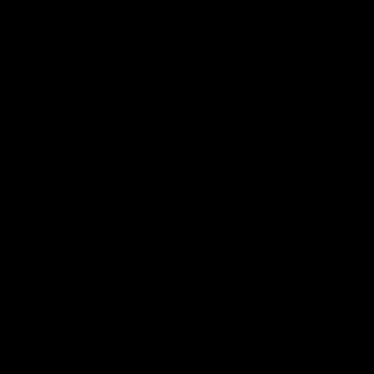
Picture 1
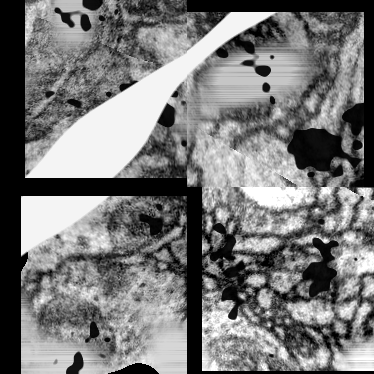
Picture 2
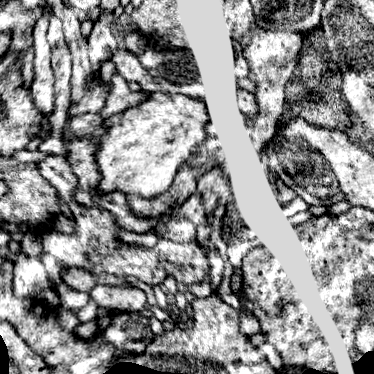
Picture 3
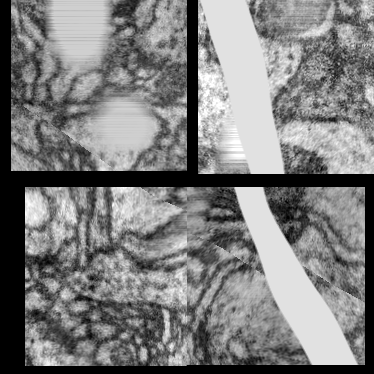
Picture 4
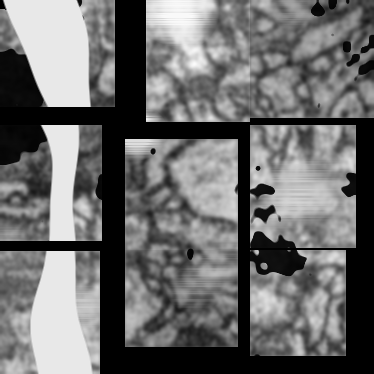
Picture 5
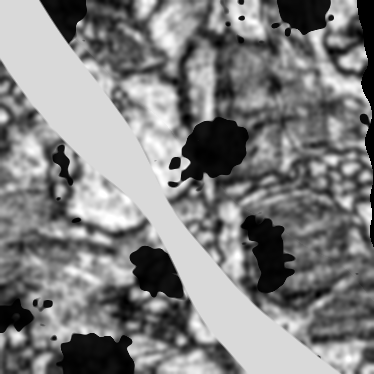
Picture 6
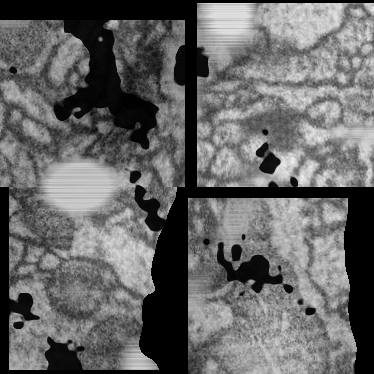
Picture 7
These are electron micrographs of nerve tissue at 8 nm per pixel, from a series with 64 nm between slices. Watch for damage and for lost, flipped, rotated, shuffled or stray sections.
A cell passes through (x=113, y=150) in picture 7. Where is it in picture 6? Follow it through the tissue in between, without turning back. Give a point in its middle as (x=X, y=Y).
(x=123, y=49)

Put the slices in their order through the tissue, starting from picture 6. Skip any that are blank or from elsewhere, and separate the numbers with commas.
6, 5, 7, 2, 3, 4

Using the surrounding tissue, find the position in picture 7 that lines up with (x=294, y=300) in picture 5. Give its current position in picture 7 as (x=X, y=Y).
(x=221, y=146)

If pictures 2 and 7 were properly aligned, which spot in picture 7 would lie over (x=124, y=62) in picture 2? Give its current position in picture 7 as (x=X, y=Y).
(x=207, y=355)

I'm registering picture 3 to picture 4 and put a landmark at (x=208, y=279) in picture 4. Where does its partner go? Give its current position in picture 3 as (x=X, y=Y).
(x=228, y=263)

